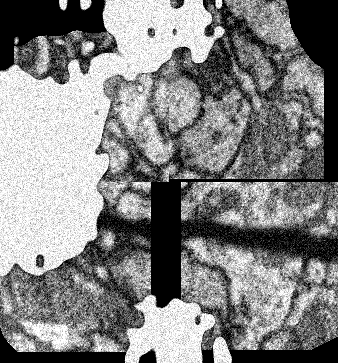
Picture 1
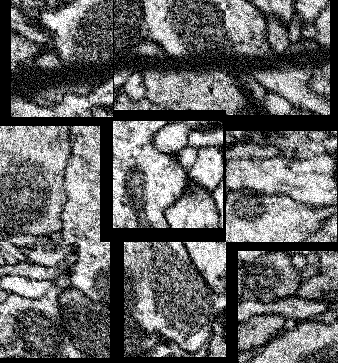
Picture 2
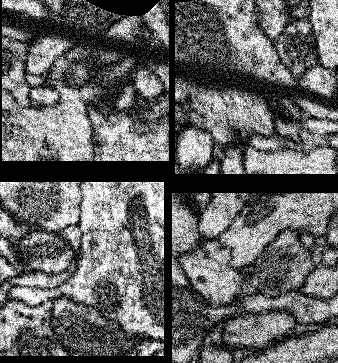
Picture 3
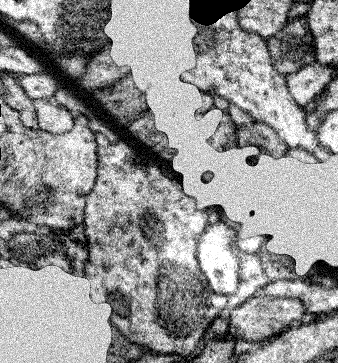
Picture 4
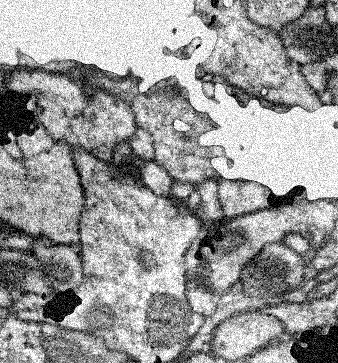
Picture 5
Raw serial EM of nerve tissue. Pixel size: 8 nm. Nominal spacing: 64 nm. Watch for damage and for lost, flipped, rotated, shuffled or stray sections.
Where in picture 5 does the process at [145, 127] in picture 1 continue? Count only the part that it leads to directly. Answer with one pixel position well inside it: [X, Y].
[238, 199]

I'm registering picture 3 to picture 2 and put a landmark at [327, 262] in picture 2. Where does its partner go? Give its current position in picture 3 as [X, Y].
[337, 245]

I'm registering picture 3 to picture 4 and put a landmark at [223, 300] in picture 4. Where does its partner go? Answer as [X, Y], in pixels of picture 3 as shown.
[218, 311]

